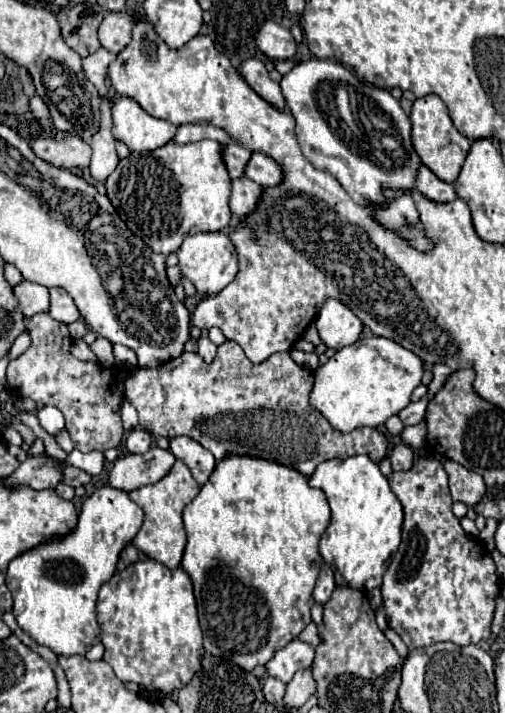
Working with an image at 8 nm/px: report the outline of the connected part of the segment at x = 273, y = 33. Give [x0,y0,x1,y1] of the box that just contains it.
[256,21,296,61]

